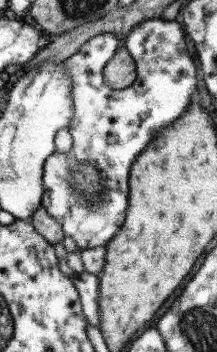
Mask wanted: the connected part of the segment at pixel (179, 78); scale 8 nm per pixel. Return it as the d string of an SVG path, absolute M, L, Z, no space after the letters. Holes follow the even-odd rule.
M151 19L139 22L121 40L111 33L101 33L89 38L79 46L74 55L63 61L65 73L71 77L71 99L73 99L73 118L67 126L72 138L71 149L61 153L53 150L43 164L41 184L41 205L63 229L63 234L71 237L77 248L83 250L95 246L105 246L109 239L119 231L125 220L128 195L128 172L137 154L147 148L161 128L171 126L189 106L191 100L198 98L195 64L187 51L183 30L175 21ZM123 45L135 66L136 77L124 89L113 90L102 82L103 65Z

